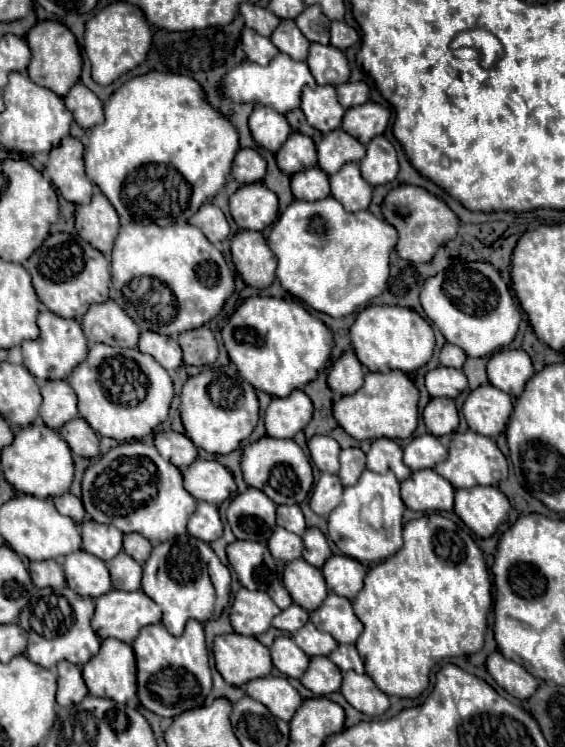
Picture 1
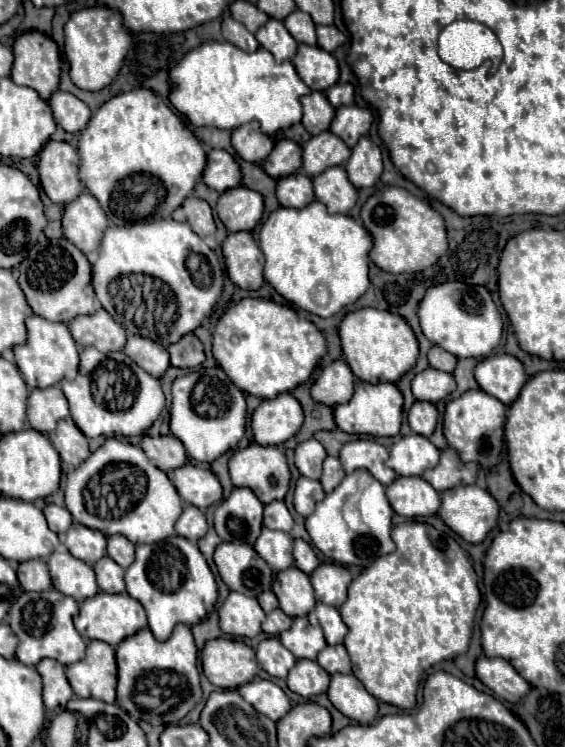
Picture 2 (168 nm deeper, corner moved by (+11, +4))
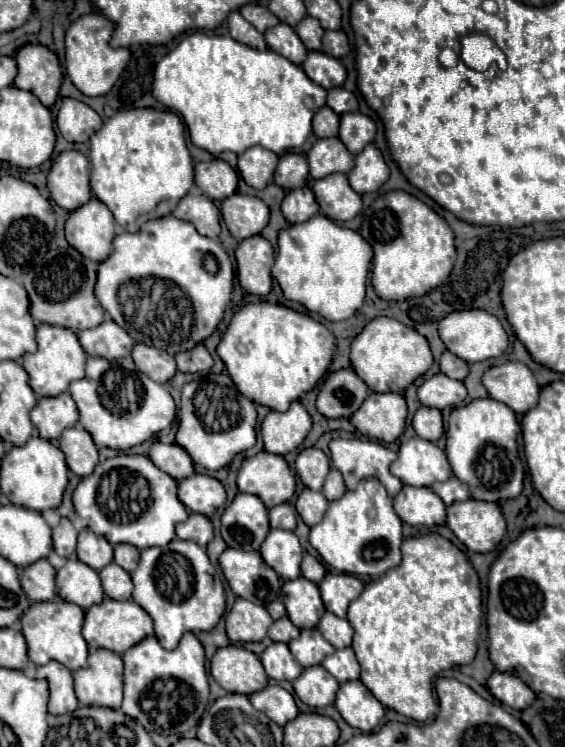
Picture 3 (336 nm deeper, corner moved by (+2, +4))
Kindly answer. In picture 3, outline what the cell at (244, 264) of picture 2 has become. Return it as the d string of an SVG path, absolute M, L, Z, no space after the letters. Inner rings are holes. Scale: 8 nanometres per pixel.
M251 236L239 242L235 258L237 258L237 278L243 292L255 296L267 296L271 292L273 254L275 254L273 246L263 236Z

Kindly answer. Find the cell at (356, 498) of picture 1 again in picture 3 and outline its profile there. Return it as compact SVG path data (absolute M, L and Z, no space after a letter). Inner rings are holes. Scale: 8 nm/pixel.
M369 478L363 480L357 490L347 490L343 498L329 504L323 522L311 528L309 542L321 560L337 572L379 578L401 562L401 528L403 522L395 514L385 488L375 478Z

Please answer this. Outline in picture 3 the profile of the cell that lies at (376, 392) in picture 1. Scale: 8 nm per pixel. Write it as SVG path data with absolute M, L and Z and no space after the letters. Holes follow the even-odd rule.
M385 392L385 394L371 394L361 410L353 414L351 424L367 438L375 438L383 444L395 442L403 428L407 418L407 404L401 394Z

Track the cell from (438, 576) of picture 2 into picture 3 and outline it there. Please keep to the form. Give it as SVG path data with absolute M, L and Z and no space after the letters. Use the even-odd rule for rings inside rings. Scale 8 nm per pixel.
M439 534L413 536L401 546L401 564L381 578L371 580L359 598L349 604L347 620L353 626L353 650L361 664L361 682L373 690L373 696L385 706L417 722L425 722L435 714L435 698L431 680L437 672L471 664L477 652L477 638L483 618L479 576L457 546Z

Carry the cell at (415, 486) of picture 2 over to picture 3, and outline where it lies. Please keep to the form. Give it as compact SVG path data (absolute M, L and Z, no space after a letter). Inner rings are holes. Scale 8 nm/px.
M403 486L393 498L395 514L413 528L431 528L445 524L445 504L431 488Z

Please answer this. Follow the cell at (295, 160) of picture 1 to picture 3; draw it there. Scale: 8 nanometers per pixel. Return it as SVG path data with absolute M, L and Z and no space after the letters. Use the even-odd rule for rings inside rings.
M283 154L279 158L273 182L283 190L305 186L309 180L309 166L303 154Z

